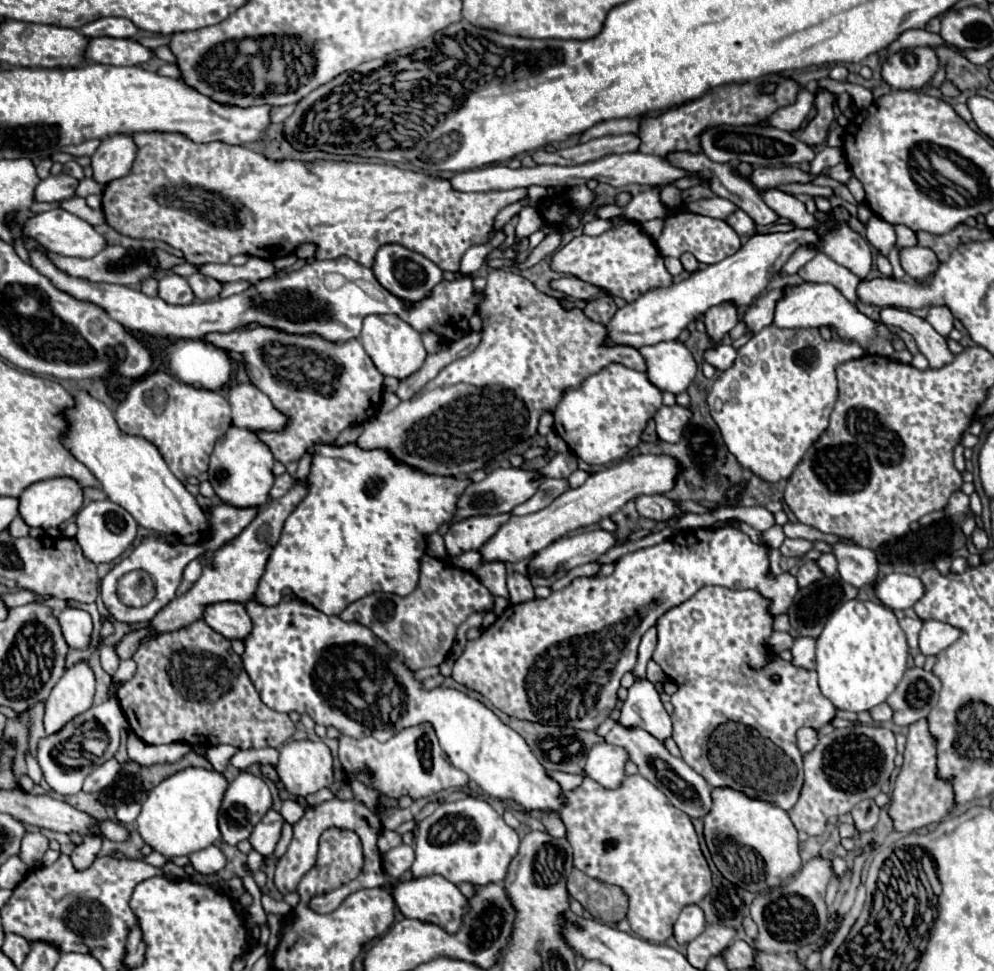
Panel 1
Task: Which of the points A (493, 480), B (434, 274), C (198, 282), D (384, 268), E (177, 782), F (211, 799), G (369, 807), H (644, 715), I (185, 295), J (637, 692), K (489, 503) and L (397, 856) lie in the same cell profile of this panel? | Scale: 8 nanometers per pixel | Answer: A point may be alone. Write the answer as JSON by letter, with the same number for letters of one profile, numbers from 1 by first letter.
{"A":1,"B":2,"C":3,"D":2,"E":4,"F":4,"G":5,"H":6,"I":7,"J":6,"K":1,"L":8}

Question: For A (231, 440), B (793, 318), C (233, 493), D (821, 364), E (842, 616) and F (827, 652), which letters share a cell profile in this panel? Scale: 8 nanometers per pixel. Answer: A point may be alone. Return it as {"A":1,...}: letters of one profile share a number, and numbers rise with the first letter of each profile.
{"A":1,"B":2,"C":1,"D":3,"E":4,"F":4}

